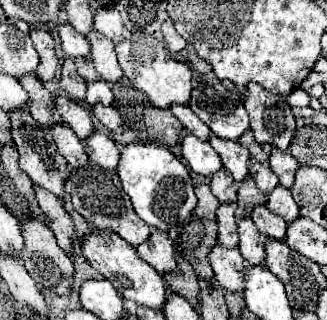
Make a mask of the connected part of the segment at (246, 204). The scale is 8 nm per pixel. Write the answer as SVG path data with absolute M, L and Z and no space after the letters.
M248 176L244 182L238 184L238 216L250 216L256 204L264 204L266 196L256 188L256 182Z

